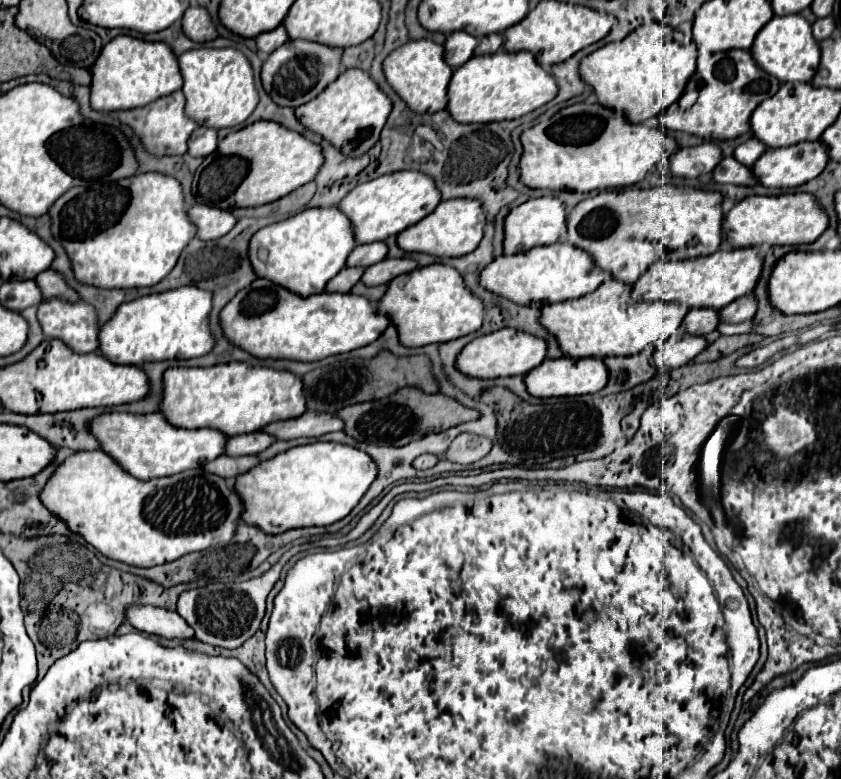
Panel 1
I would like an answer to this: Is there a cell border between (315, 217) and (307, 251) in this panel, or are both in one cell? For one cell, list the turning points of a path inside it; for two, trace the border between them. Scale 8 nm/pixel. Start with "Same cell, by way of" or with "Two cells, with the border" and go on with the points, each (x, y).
Same cell, by way of (308, 251)

